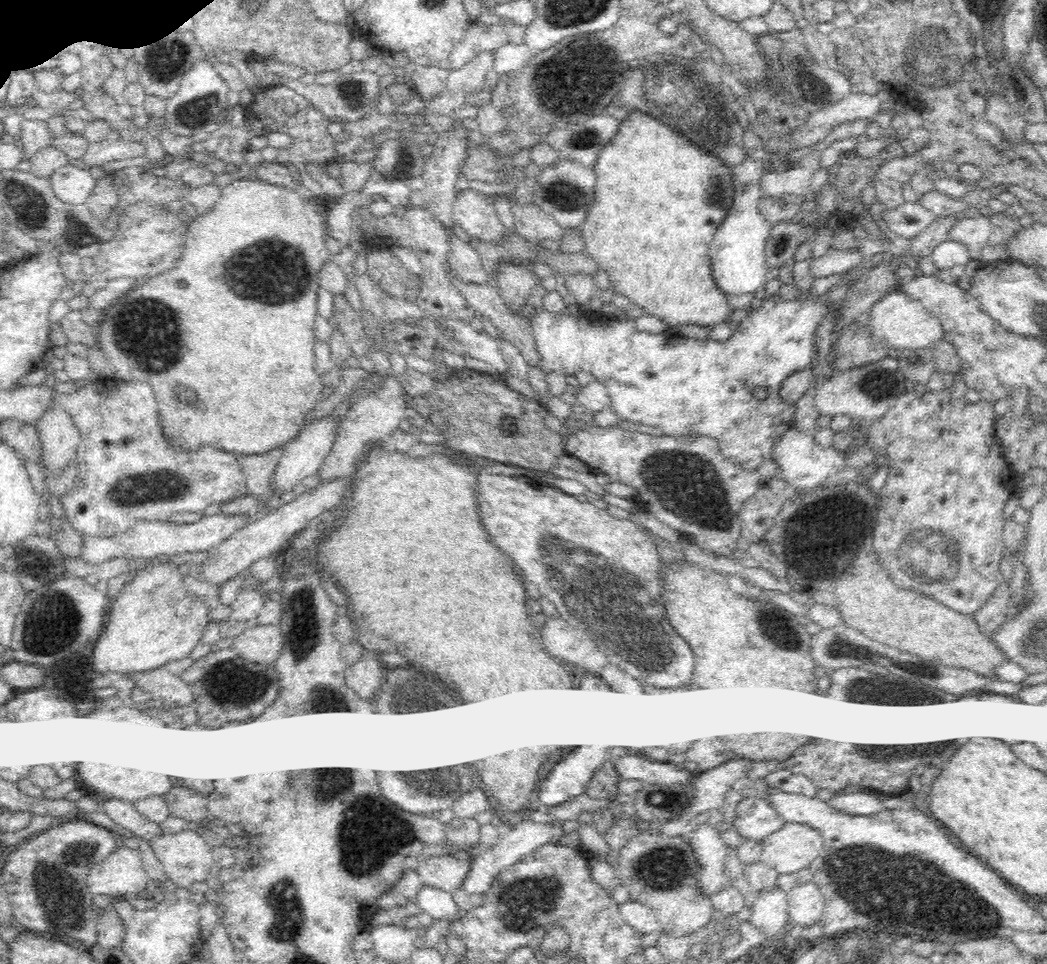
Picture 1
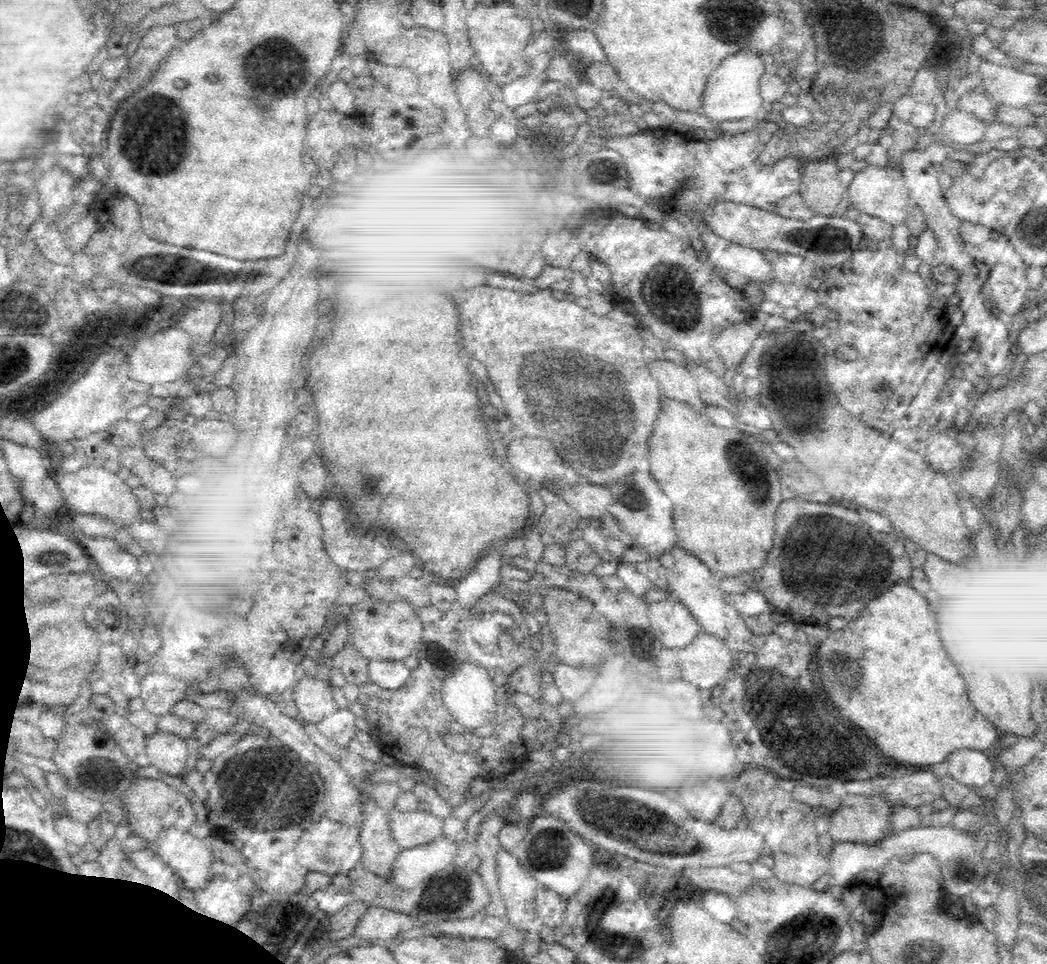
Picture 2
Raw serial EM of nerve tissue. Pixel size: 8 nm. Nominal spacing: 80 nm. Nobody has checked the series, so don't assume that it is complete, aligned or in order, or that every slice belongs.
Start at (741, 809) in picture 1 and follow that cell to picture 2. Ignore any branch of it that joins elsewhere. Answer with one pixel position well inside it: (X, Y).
(676, 627)

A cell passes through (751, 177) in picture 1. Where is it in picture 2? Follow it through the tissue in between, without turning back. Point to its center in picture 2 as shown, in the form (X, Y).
(732, 94)

